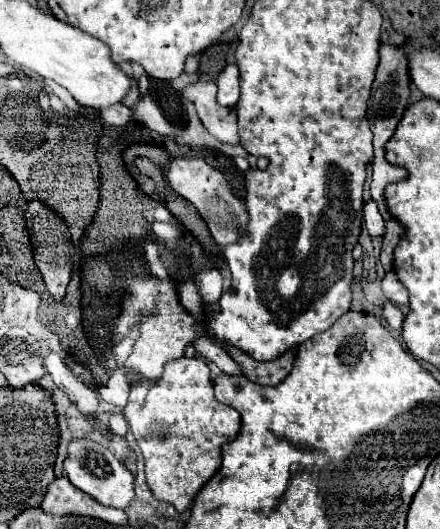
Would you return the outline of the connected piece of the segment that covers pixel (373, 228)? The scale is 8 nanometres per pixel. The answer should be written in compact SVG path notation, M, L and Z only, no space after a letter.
M373 199L365 201L365 205L363 205L363 219L365 219L369 235L383 235L383 231L385 231L385 227L383 227L385 219L381 217L379 207L377 207L377 203Z

